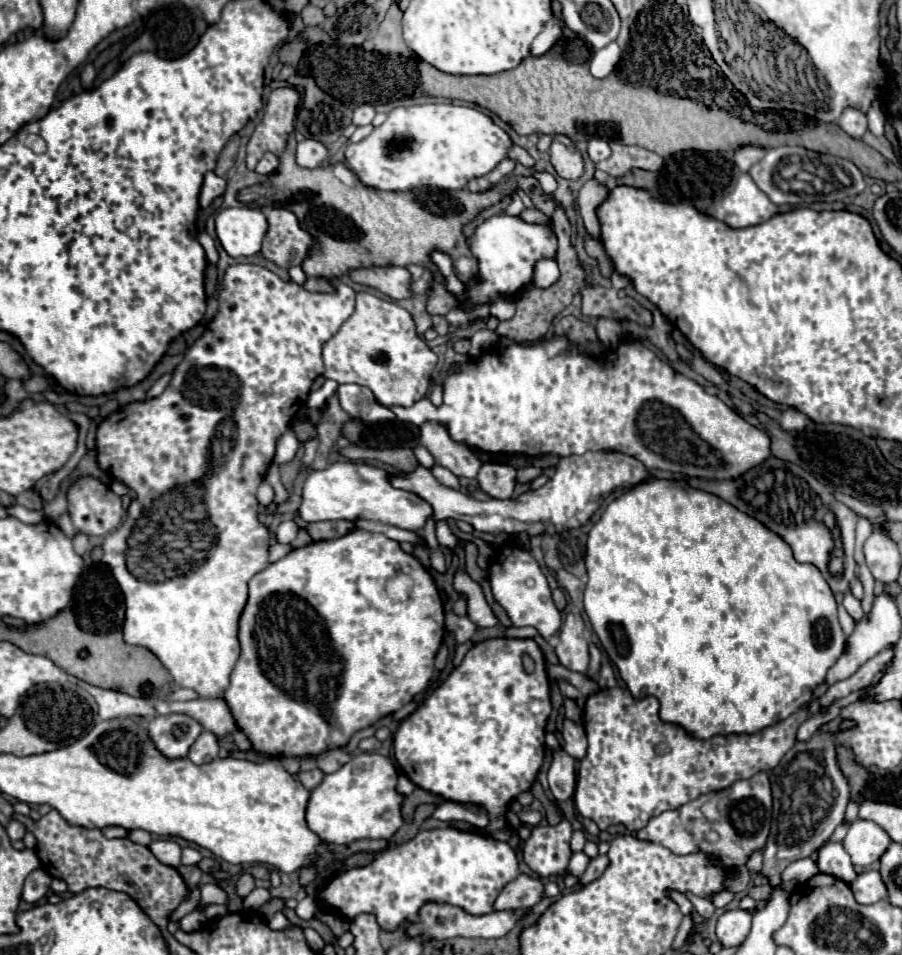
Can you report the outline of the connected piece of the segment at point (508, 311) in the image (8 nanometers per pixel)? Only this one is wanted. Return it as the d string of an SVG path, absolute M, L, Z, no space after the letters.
M500 298L490 304L490 314L496 316L498 320L510 320L514 316L514 300Z

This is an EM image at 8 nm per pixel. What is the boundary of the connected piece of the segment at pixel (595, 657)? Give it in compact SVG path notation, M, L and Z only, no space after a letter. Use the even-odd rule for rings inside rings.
M590 644L590 666L588 666L588 678L592 678L600 670L600 650Z

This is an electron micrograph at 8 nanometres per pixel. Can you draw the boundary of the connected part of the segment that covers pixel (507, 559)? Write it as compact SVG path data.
M506 546L498 550L498 556L490 564L490 586L496 602L508 612L514 626L534 626L542 638L548 638L558 632L562 624L562 614L552 602L552 590L546 576L542 574L534 556L516 546Z

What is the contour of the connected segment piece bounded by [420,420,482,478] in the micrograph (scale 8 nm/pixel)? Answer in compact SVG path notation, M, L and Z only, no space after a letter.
M428 420L420 426L420 444L428 448L434 464L448 468L458 478L474 478L482 466L468 446L450 438L448 430L440 422Z

